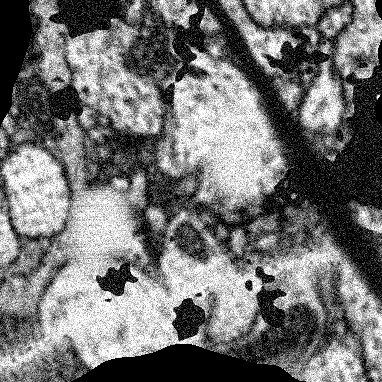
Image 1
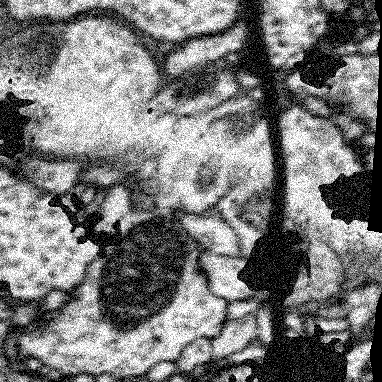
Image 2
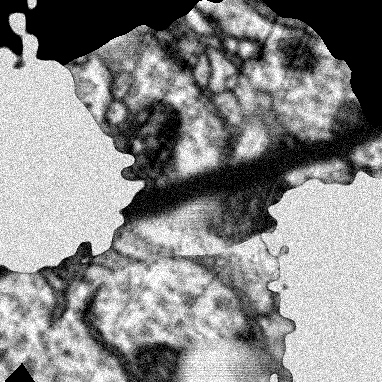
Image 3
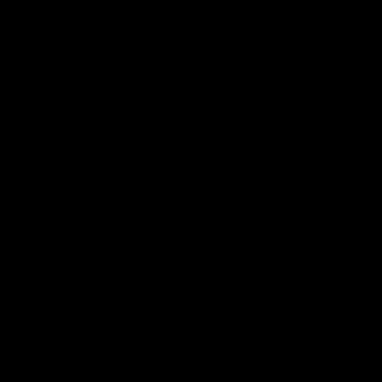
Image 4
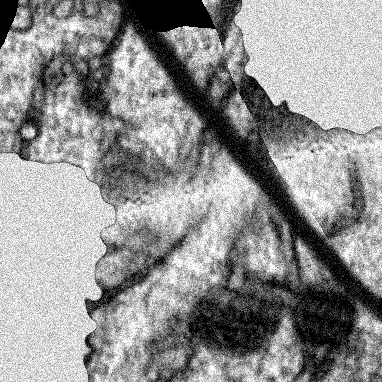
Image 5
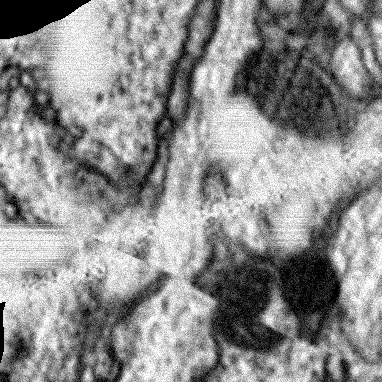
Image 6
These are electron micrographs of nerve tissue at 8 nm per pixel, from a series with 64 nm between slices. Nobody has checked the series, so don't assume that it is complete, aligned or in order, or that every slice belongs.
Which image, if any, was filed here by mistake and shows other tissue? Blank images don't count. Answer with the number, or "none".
1

